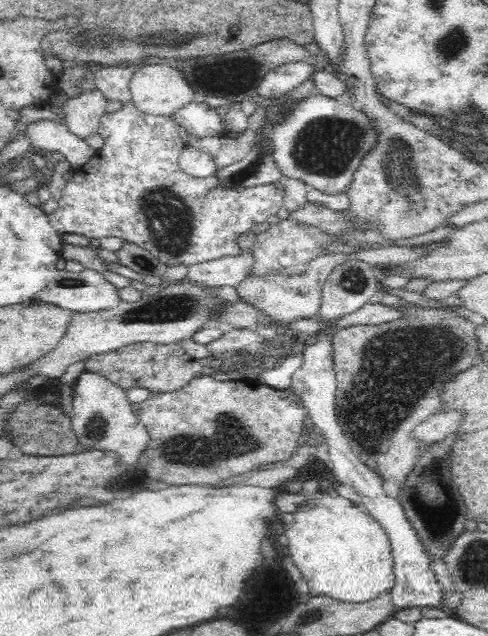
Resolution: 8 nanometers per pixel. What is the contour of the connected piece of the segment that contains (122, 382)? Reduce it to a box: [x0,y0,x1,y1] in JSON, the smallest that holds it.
[85,343,204,393]

